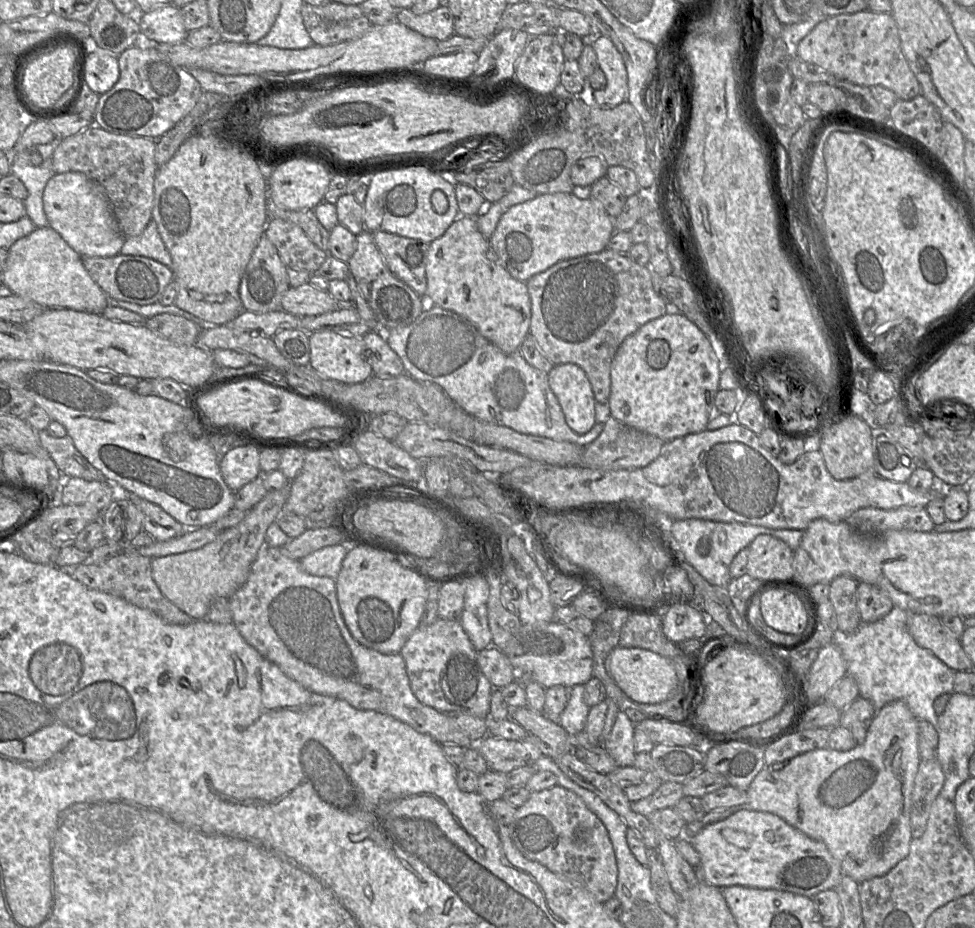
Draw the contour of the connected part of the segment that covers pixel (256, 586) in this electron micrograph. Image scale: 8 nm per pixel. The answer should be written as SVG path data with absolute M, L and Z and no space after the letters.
M265 546L260 550L247 581L229 597L229 602L233 623L246 642L303 688L344 700L359 710L392 716L417 732L431 736L441 745L455 744L463 748L475 745L445 713L422 704L416 698L399 653L382 654L361 645L352 637L340 613L335 580L305 572L299 560L283 555L280 547Z

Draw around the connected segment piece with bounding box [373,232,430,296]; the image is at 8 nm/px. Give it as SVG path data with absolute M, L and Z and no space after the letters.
M373 232L373 237L389 270L419 296L425 295L430 243L389 232Z

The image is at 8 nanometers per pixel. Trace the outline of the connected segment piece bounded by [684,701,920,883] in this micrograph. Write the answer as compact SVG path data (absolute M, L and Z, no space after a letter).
M890 702L875 714L861 745L845 752L826 747L776 763L772 767L765 765L746 790L745 804L706 813L701 820L687 823L684 836L691 838L707 825L722 821L742 809L768 812L782 818L809 838L823 842L839 862L843 876L849 876L858 883L884 876L910 851L911 799L920 763L919 734L918 719L906 704Z

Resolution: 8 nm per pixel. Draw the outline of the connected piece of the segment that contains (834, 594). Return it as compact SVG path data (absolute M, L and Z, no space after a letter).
M841 575L830 582L829 599L838 620L838 629L845 633L854 632L861 619L857 608L859 581L849 575Z

